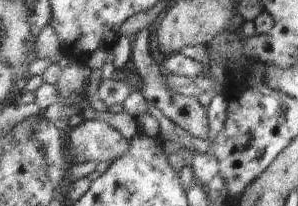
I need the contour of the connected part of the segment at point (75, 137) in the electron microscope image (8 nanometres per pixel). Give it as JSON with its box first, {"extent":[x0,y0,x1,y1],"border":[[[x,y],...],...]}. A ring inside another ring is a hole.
{"extent":[66,121,132,163],"border":[[[84,121],[77,128],[66,129],[66,132],[71,154],[80,163],[115,161],[128,153],[132,146],[131,140],[104,121]]]}

